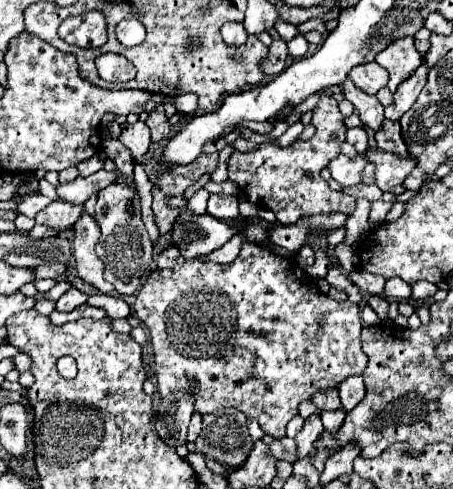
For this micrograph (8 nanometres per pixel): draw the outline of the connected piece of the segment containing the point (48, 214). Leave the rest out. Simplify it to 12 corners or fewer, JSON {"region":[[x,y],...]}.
{"region":[[53,201],[37,213],[37,224],[63,231],[83,213],[83,205]]}

